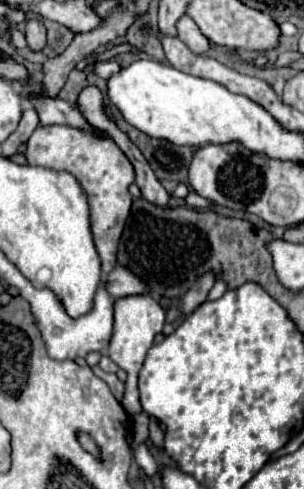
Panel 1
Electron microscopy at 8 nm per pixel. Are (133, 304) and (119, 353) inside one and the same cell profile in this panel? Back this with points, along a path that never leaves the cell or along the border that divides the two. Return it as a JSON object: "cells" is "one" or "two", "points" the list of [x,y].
{"cells":"one","points":[[118,351]]}

